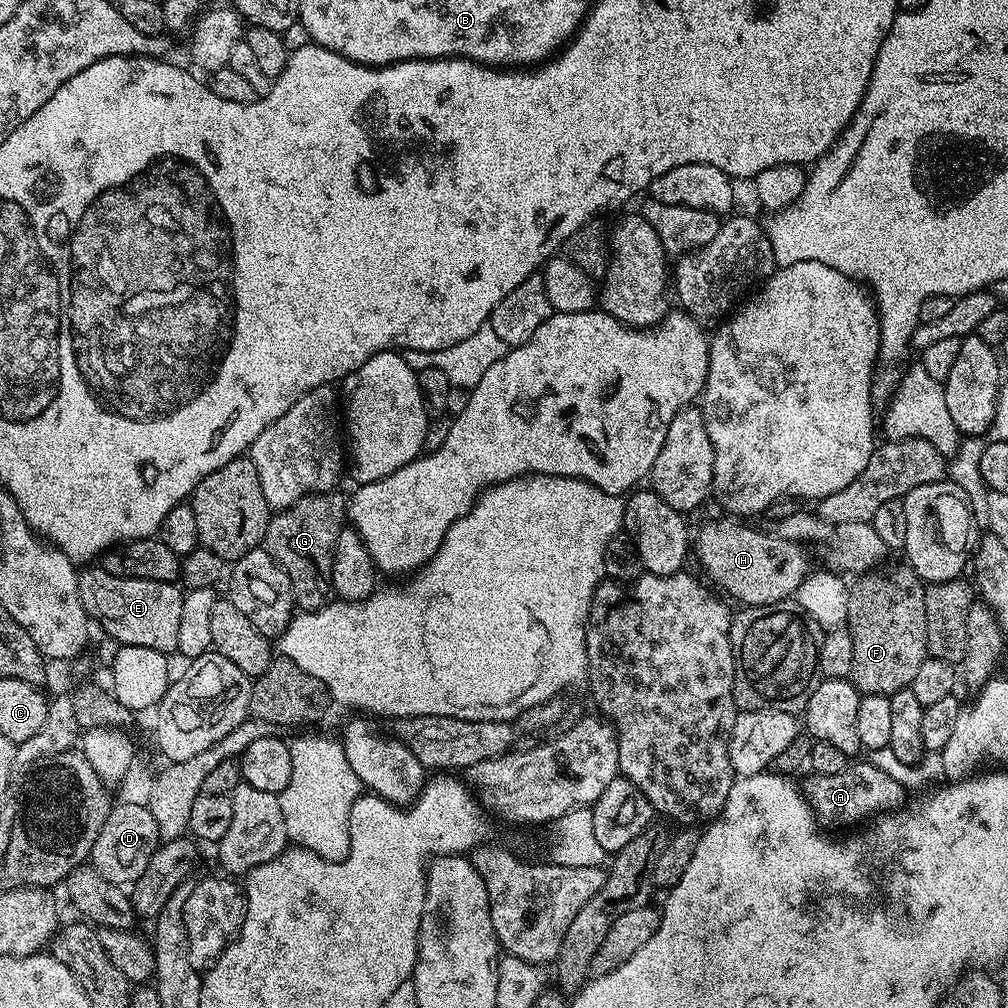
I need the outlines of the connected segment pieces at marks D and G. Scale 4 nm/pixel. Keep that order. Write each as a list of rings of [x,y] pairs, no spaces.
[[[116,802],[108,811],[106,822],[102,822],[102,830],[98,830],[98,838],[94,838],[90,864],[107,881],[121,886],[130,886],[139,878],[142,870],[146,870],[146,862],[150,862],[150,858],[161,843],[158,822],[154,822],[154,814],[148,809],[147,803]]]
[[[340,490],[303,496],[289,508],[279,509],[269,519],[263,547],[276,559],[276,565],[290,578],[292,598],[297,609],[317,612],[333,599],[332,563],[338,534],[346,526],[346,496]]]

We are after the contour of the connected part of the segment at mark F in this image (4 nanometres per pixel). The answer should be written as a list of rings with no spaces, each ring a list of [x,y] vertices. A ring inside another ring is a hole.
[[[901,562],[897,568],[888,568],[885,572],[881,570],[869,570],[859,577],[860,580],[855,585],[854,583],[848,590],[848,619],[846,627],[848,633],[854,638],[854,666],[852,667],[852,675],[850,677],[853,684],[856,685],[857,690],[866,696],[870,694],[882,694],[883,696],[892,697],[894,693],[903,688],[911,688],[914,678],[918,675],[918,670],[922,666],[922,662],[927,660],[928,643],[926,642],[926,598],[924,597],[924,589],[926,587],[925,581],[921,580],[916,575],[915,570],[907,563]]]

